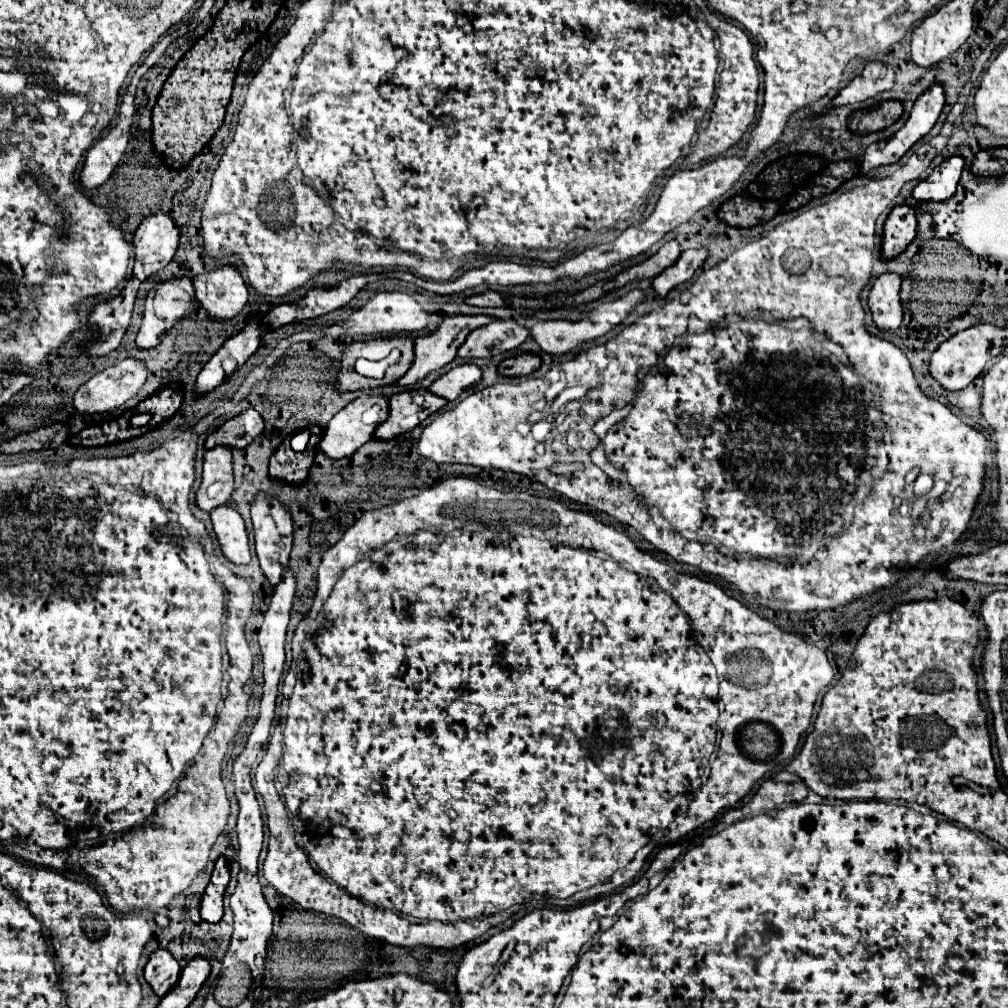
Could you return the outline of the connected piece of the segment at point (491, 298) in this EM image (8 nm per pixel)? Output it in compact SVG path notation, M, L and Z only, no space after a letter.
M486 291L482 295L472 295L466 299L468 305L476 305L476 307L502 307L504 305L504 299L494 293L494 291Z

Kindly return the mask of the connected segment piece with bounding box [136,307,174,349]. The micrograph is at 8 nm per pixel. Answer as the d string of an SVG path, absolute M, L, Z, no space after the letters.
M148 309L144 311L144 321L142 321L142 327L138 331L138 337L136 337L136 347L138 349L154 349L158 343L160 343L160 337L164 333L168 333L172 329L174 323L168 323L164 319L158 319L154 315L154 309Z

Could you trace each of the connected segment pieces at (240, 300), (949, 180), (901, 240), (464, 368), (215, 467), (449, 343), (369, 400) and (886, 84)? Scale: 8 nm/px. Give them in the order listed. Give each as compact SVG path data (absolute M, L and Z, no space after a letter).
M228 265L198 275L192 283L198 303L214 321L228 321L236 317L248 301L248 289L240 271Z
M950 157L950 159L942 161L924 181L920 181L914 187L912 197L920 203L950 199L956 193L956 185L958 185L962 167L964 167L962 157Z
M898 205L892 209L884 223L882 233L882 259L892 259L900 255L916 235L916 213L908 205Z
M458 365L454 369L450 369L448 373L444 373L442 377L438 377L430 391L436 393L438 397L444 397L448 401L458 399L468 387L480 383L482 379L482 371L476 365Z
M214 447L204 455L204 473L196 491L196 505L202 511L212 511L230 499L234 489L232 453L228 447Z
M458 315L446 317L442 325L432 333L414 339L414 363L398 385L408 387L422 381L428 373L442 369L454 357L458 347L464 343L466 335L482 325L488 325L492 317L486 315Z
M362 393L350 405L346 405L332 421L326 425L318 451L330 459L344 459L354 455L366 441L372 439L376 425L364 425L362 413L372 405L380 407L380 417L388 417L388 399L380 395Z
M868 63L864 73L858 75L850 85L846 85L830 103L830 107L842 107L860 103L876 97L882 91L890 91L894 87L894 69L884 63Z

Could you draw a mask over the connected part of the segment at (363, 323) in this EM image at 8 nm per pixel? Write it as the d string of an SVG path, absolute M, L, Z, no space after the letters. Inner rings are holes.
M376 293L366 307L362 307L360 311L352 313L352 323L340 323L340 325L332 325L332 327L324 327L318 329L316 333L320 333L322 337L352 337L352 335L398 335L404 331L410 333L418 333L418 331L426 331L430 325L430 313L422 309L420 303L416 303L410 295L406 293Z

